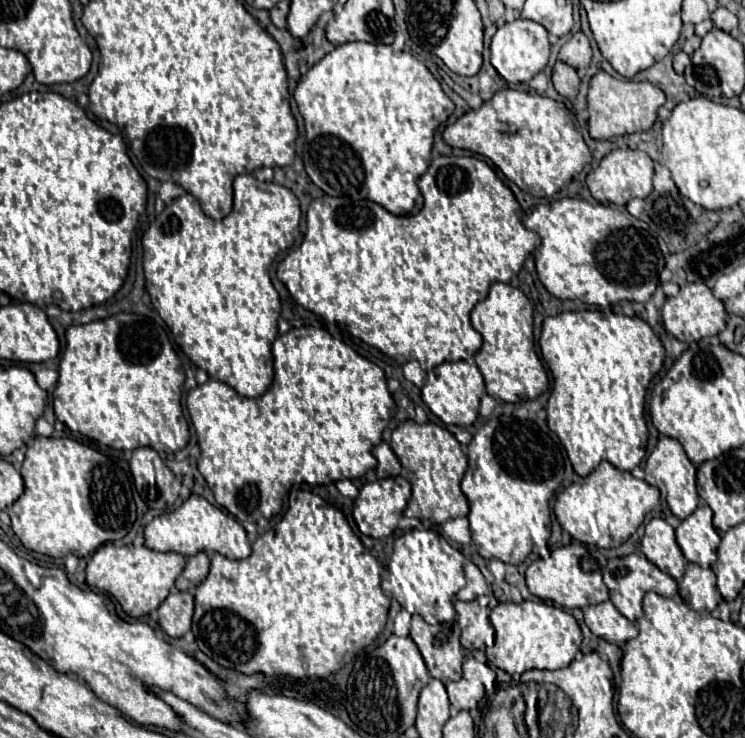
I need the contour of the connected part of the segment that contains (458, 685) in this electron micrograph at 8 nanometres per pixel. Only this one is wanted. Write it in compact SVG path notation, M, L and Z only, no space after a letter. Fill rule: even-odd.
M469 656L463 660L462 678L459 682L445 682L449 694L450 718L455 712L469 712L477 708L481 698L486 695L483 682L493 682L496 686L496 674L486 664ZM457 710L460 711L456 711Z

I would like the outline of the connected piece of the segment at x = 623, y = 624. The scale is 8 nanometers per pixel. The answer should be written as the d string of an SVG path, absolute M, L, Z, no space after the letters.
M609 600L595 606L585 606L583 614L589 630L607 642L621 646L637 636L637 626L629 622Z

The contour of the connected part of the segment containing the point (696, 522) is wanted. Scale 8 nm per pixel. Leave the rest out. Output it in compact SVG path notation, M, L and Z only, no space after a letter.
M703 502L689 518L677 526L677 544L683 550L683 556L689 562L699 564L701 568L711 568L717 560L717 546L720 535L711 524L711 508Z

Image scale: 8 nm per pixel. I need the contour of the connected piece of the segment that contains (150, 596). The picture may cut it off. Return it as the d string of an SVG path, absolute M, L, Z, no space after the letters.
M103 544L93 558L87 562L87 584L103 592L109 592L123 608L129 618L147 616L151 610L157 610L159 604L167 598L169 590L175 586L177 576L185 568L185 556L175 552L155 552L145 546L113 546Z

